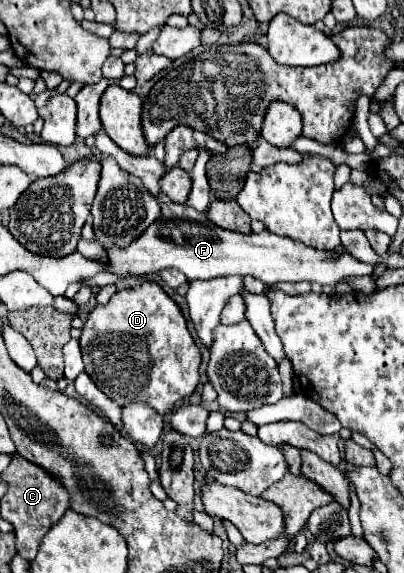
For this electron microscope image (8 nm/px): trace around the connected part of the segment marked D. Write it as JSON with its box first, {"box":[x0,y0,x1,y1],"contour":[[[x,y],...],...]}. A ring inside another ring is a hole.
{"box":[80,281,200,415],"contour":[[[144,281],[134,289],[122,289],[112,295],[108,305],[94,307],[88,313],[88,321],[82,329],[80,347],[86,373],[96,383],[96,387],[120,407],[140,401],[154,407],[160,415],[166,415],[180,399],[192,395],[200,379],[200,349],[186,327],[186,319],[176,301],[170,299],[154,281]]]}

